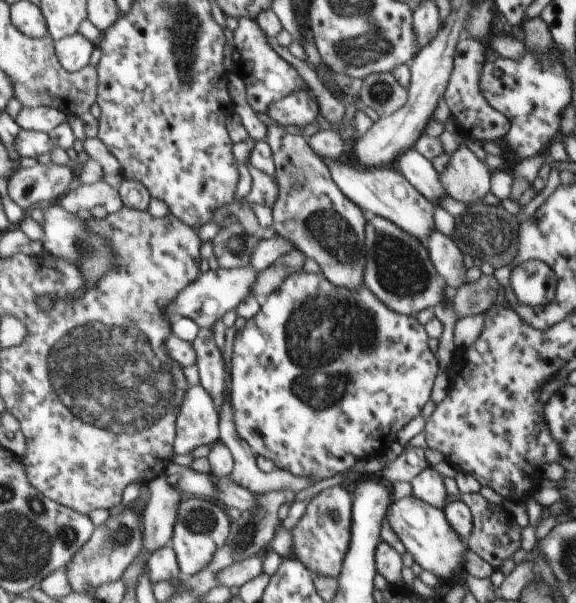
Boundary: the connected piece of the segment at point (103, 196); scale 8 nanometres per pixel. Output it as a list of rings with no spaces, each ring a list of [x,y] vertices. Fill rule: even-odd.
[[[104,180],[94,184],[81,184],[75,190],[68,190],[58,204],[73,215],[80,209],[90,210],[98,205],[104,206],[109,214],[118,212],[124,207],[119,189],[112,188]]]

